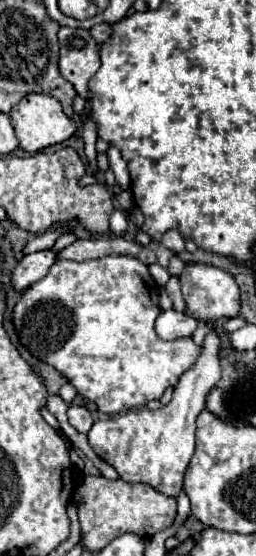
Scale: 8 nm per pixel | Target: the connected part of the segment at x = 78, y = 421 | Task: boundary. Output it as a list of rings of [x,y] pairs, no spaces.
[[[69,407],[67,415],[69,415],[69,423],[81,433],[87,433],[93,425],[93,417],[85,407]]]

